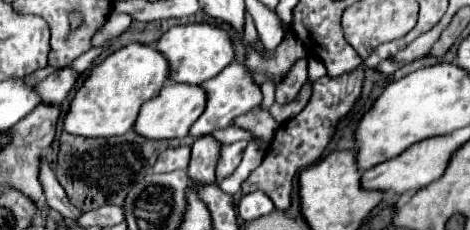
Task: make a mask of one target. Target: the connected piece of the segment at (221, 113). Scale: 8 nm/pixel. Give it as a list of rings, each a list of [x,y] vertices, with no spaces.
[[[231,63],[223,69],[223,73],[219,73],[215,79],[205,81],[207,85],[207,93],[209,93],[209,101],[207,101],[207,109],[203,111],[203,115],[193,123],[189,135],[193,137],[203,137],[209,135],[215,129],[225,129],[233,123],[233,119],[237,119],[239,115],[255,109],[257,105],[261,105],[261,87],[255,83],[251,69],[245,63]]]

